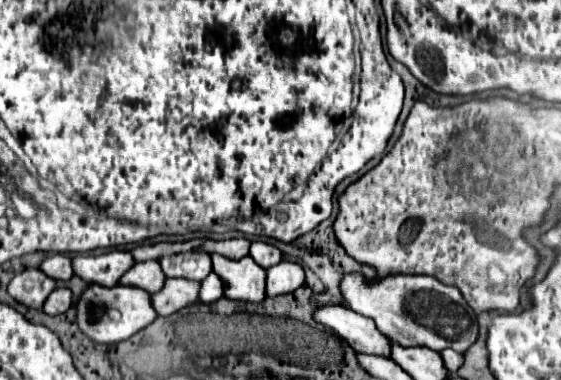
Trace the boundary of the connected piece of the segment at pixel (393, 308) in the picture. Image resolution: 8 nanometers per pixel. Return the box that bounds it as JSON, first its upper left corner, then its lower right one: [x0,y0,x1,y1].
[340,274,478,354]

